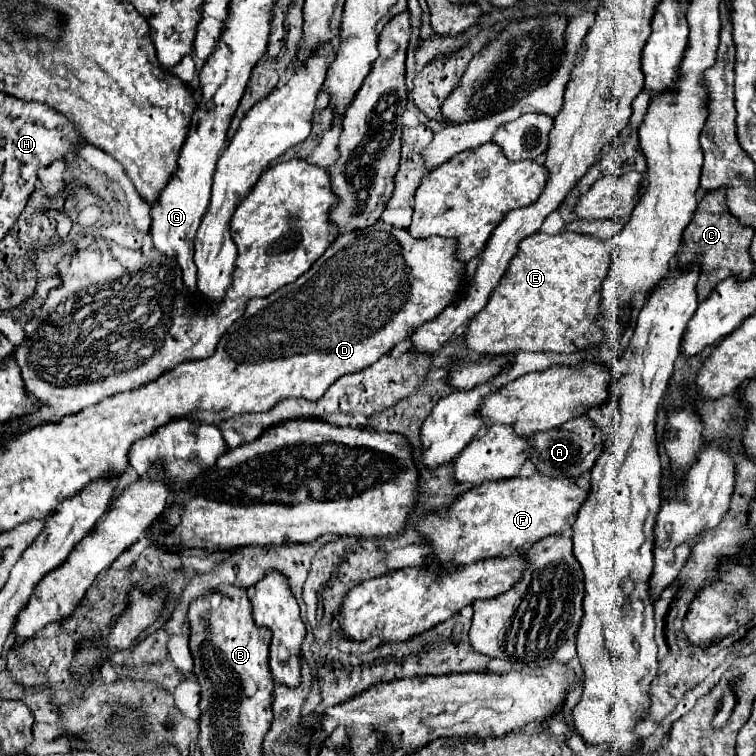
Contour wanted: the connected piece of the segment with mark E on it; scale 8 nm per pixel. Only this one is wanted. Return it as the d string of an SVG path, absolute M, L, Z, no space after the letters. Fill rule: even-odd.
M561 232L555 236L531 234L519 242L517 254L511 258L501 284L489 296L489 304L473 316L467 324L463 338L465 346L477 354L501 354L501 352L567 352L573 354L591 344L603 340L603 332L595 326L601 312L601 282L605 280L611 264L611 248L607 242L595 236L583 236L575 232Z

